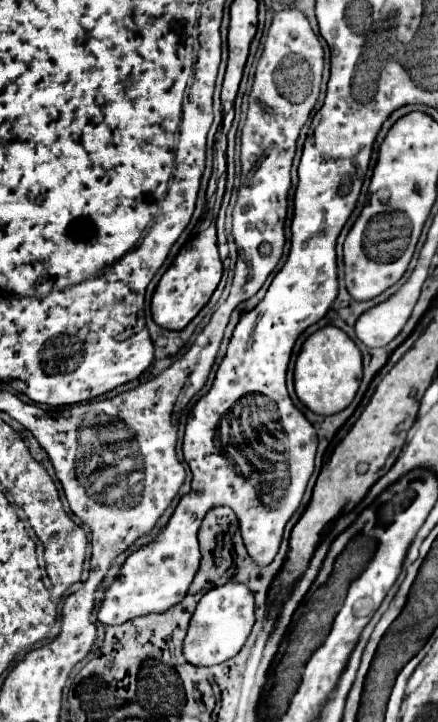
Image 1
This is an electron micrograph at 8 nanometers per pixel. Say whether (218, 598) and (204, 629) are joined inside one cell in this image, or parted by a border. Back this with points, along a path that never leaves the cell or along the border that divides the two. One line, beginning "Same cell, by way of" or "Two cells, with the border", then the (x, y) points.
Same cell, by way of (216, 617)

